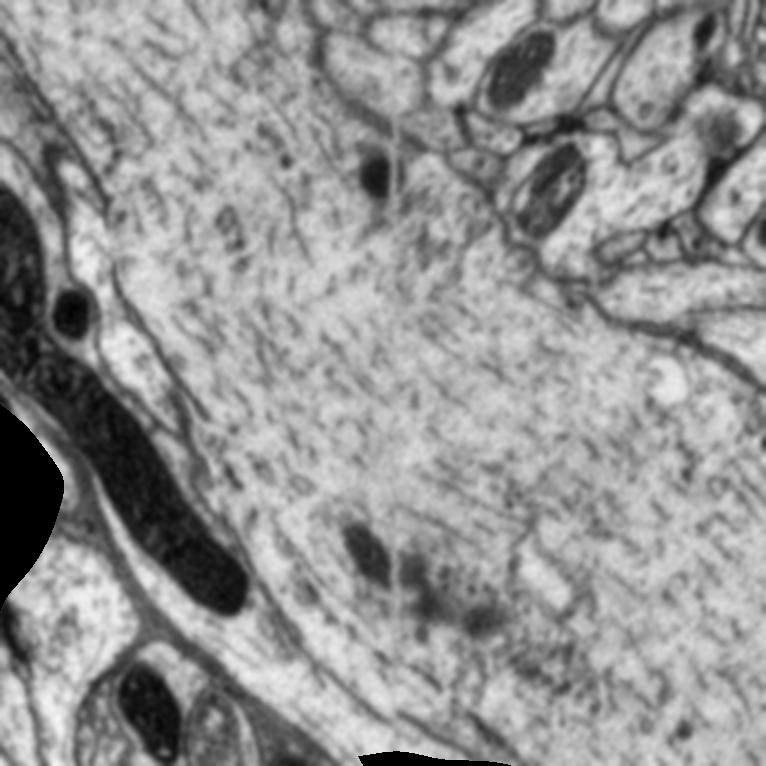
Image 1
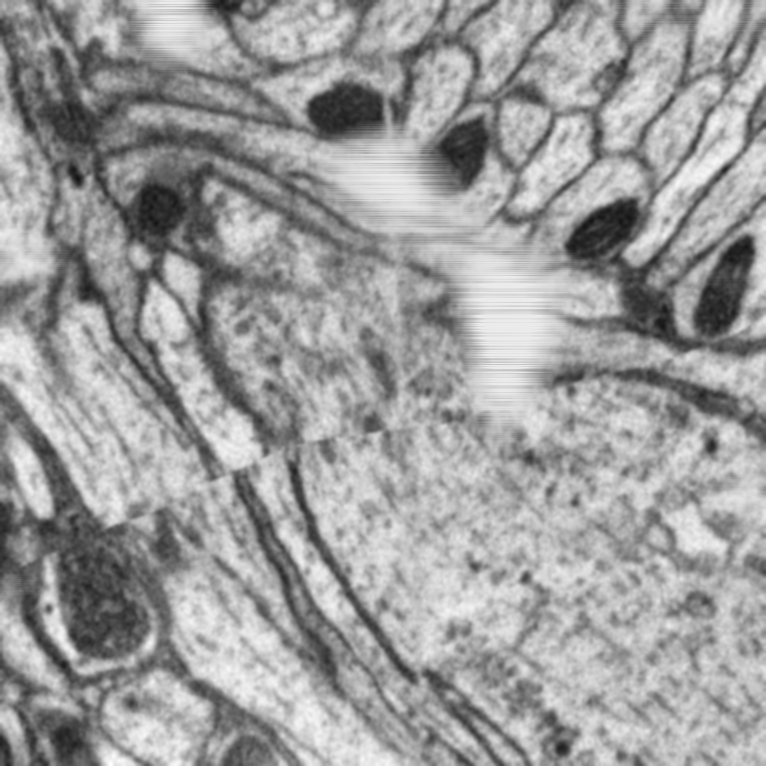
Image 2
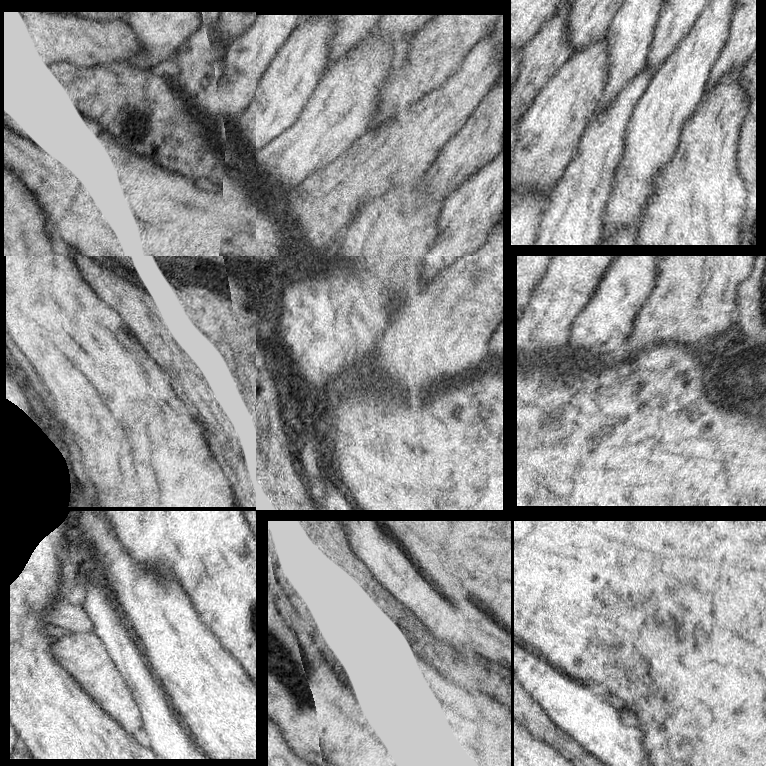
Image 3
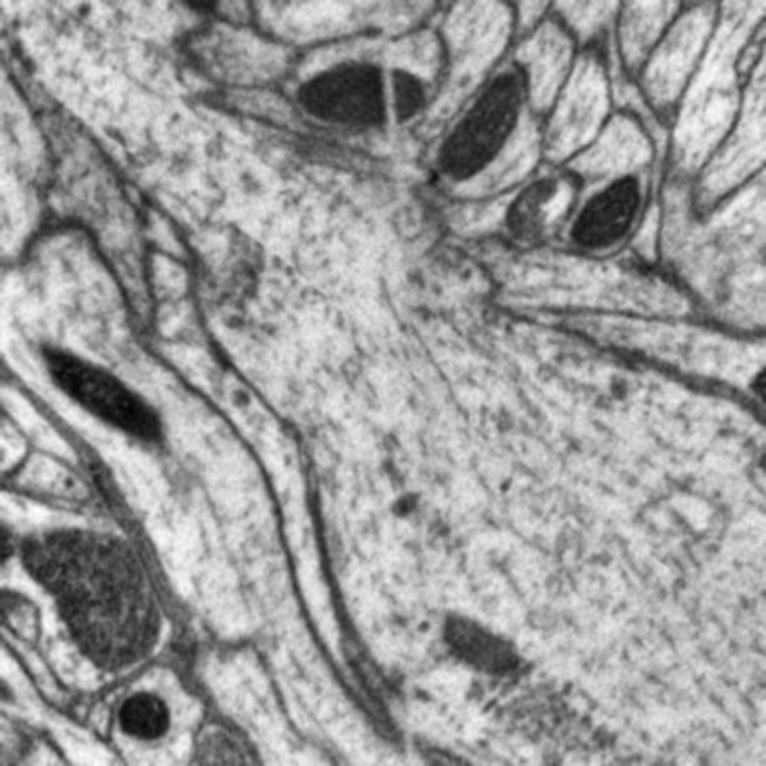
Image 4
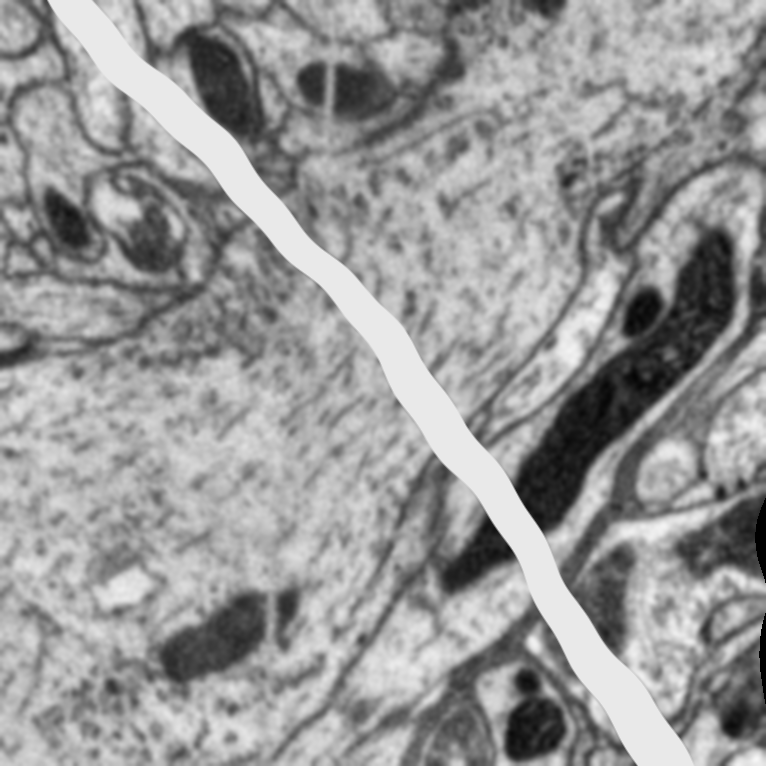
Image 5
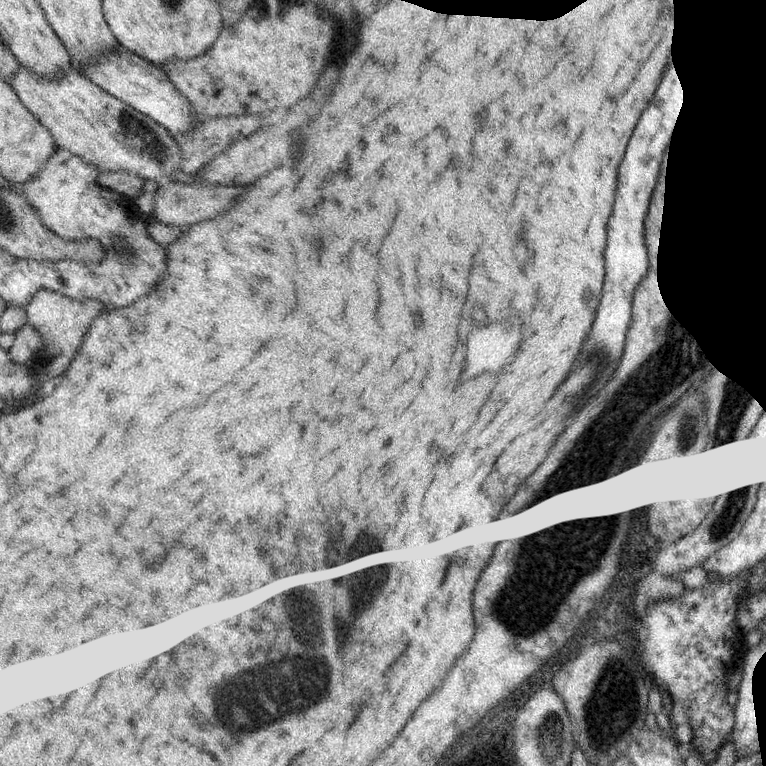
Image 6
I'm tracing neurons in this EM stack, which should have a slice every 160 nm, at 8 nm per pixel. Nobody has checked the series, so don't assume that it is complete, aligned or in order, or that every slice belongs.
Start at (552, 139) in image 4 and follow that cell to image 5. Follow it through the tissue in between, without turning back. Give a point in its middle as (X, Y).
(91, 78)

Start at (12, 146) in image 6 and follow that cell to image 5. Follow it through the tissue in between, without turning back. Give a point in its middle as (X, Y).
(57, 158)

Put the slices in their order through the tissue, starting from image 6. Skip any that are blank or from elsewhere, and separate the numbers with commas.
6, 1, 5, 4, 2, 3

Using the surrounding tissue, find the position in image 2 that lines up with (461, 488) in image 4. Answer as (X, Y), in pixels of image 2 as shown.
(451, 489)

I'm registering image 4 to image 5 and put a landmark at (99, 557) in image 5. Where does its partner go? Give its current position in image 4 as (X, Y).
(585, 566)

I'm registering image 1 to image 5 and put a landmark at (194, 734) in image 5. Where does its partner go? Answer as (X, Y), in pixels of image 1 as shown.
(466, 713)

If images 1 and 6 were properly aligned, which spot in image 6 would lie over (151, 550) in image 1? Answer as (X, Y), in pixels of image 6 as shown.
(583, 574)

